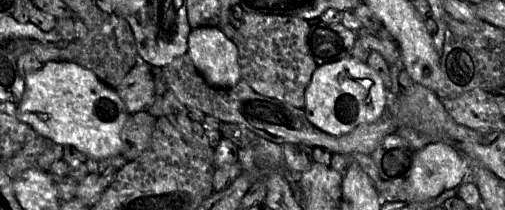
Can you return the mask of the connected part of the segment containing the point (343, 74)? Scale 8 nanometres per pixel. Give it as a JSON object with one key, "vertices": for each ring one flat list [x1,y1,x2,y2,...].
{"vertices":[[352,56,345,57,337,62,316,67,305,90,305,116,319,130,333,136,341,136,361,124,380,119,387,112,387,91,380,76,367,63]]}

